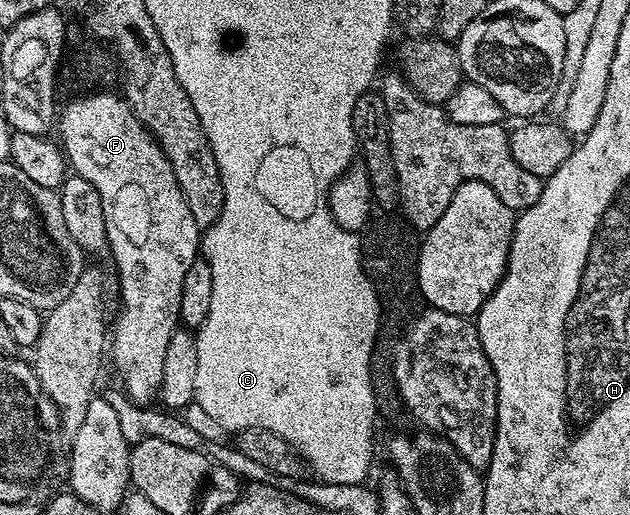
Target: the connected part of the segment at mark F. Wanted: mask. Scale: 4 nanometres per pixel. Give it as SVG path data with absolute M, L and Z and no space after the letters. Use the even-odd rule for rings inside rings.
M95 92L92 96L79 96L75 101L72 102L71 105L68 106L67 109L62 109L61 115L57 120L57 132L59 130L58 139L61 141L61 147L65 153L65 159L73 169L74 175L80 176L81 178L85 178L85 182L89 182L95 189L97 190L97 194L101 198L101 210L105 214L105 230L107 231L107 248L109 249L109 253L111 252L111 256L115 259L115 268L119 271L119 296L123 299L123 313L120 314L119 317L116 318L115 324L113 320L113 327L109 332L109 360L115 363L115 368L119 371L119 380L123 385L121 385L122 391L125 393L128 400L131 400L135 404L140 404L142 406L147 406L152 403L159 395L159 387L161 386L161 370L165 367L165 350L169 347L169 338L173 338L173 334L175 333L175 329L180 327L181 321L179 318L179 307L181 306L181 282L185 282L185 274L189 270L189 266L193 266L193 262L200 255L201 252L201 230L197 226L197 222L193 222L193 214L189 214L189 206L185 206L185 198L181 194L181 186L177 186L177 178L173 174L173 170L171 169L171 161L167 159L165 153L160 150L159 143L155 141L154 136L151 135L150 132L147 131L146 124L142 124L139 119L133 114L133 110L130 106L127 105L127 101L123 99L122 95L115 94L115 96L110 96L107 92Z

